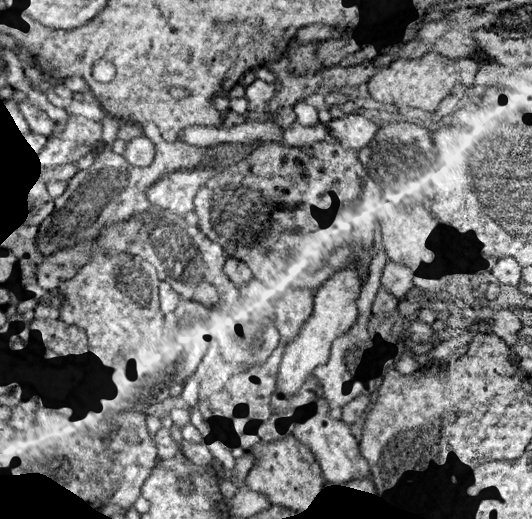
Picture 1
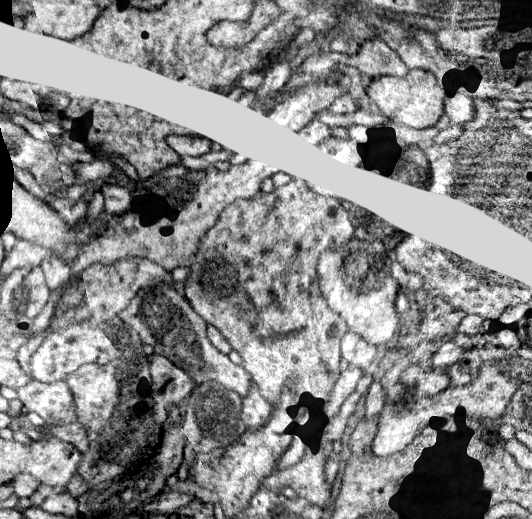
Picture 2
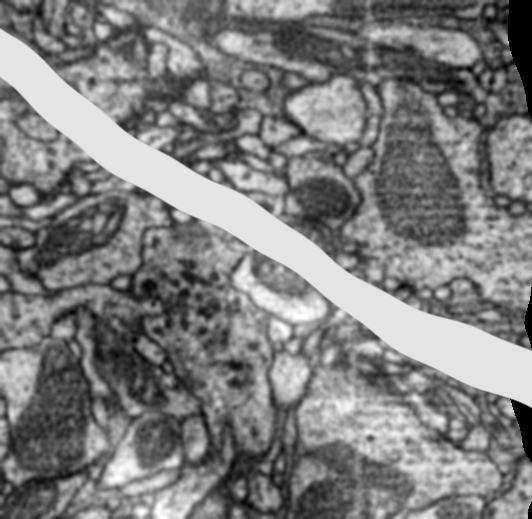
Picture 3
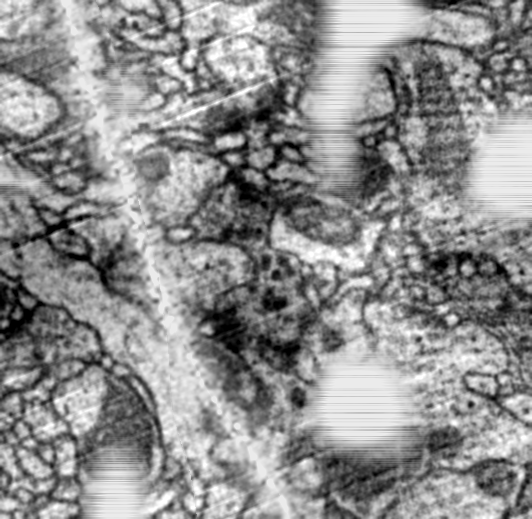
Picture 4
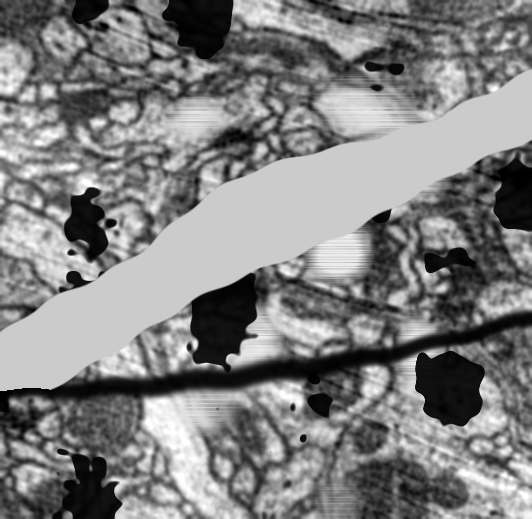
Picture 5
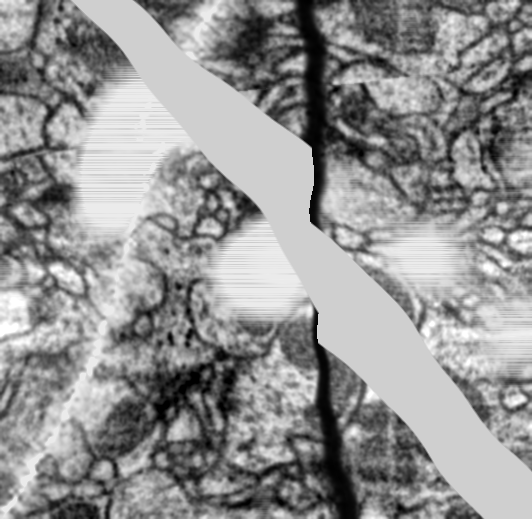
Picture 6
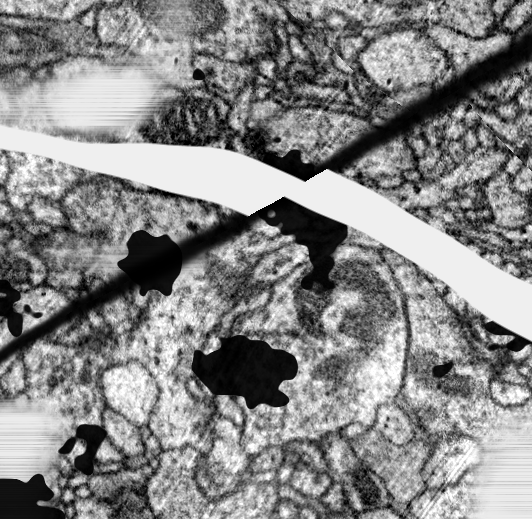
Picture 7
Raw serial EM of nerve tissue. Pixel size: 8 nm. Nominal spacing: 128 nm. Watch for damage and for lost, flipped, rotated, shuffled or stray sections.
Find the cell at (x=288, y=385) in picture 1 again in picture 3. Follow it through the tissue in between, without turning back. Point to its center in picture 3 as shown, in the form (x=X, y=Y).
(x=171, y=508)

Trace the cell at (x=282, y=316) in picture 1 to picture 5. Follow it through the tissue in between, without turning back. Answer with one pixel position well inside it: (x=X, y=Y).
(x=244, y=486)

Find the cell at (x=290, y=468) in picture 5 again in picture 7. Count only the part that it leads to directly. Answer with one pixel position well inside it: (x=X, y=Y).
(x=396, y=425)

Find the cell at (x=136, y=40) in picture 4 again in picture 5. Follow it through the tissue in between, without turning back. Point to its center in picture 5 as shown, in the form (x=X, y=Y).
(x=191, y=69)

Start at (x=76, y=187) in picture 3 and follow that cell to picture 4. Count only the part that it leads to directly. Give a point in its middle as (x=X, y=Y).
(x=104, y=233)

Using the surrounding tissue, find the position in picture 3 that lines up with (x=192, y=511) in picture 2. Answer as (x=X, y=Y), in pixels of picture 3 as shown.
(x=116, y=505)

